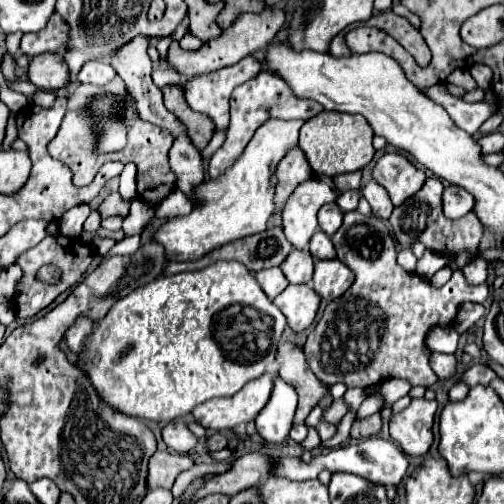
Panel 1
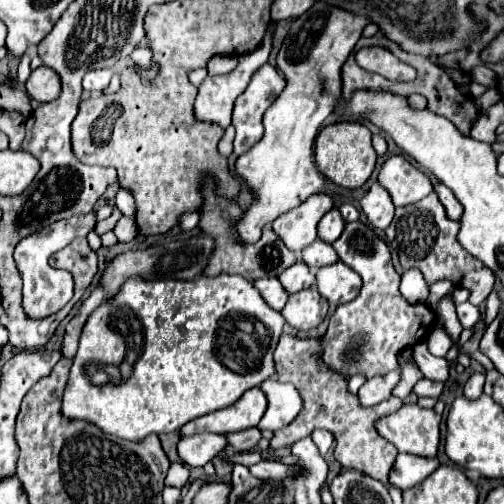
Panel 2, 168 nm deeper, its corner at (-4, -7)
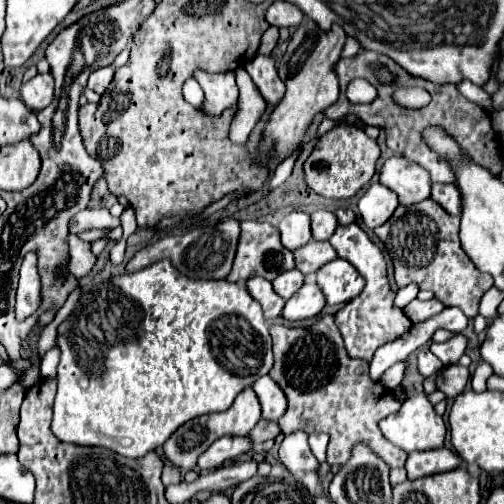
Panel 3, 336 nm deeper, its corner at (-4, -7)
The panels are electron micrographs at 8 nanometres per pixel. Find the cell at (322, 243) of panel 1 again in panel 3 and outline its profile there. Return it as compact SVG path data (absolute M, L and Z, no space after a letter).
M317 240L307 242L293 254L295 254L295 268L305 276L315 274L321 266L337 258L337 252L329 242L317 242Z

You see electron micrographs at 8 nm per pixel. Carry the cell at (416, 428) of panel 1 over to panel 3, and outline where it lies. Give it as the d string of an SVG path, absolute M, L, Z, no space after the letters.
M425 394L409 396L397 414L379 422L383 436L401 450L433 450L441 448L445 440L445 422L435 412Z

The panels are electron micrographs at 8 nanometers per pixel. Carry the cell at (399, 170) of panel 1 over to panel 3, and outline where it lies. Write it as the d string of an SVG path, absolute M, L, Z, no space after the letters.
M391 156L381 168L381 182L397 192L399 204L417 204L429 198L431 180L429 172L405 156Z

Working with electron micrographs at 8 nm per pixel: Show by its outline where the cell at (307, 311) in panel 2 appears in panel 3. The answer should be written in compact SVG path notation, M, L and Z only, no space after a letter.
M307 280L287 302L283 308L283 318L297 322L297 320L307 320L315 318L325 306L325 296L317 282Z

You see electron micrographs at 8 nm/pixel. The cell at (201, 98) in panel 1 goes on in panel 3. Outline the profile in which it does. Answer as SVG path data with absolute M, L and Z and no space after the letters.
M195 70L193 78L197 78L205 92L205 110L209 114L221 114L225 108L237 104L239 90L235 86L235 72L211 74L205 70Z

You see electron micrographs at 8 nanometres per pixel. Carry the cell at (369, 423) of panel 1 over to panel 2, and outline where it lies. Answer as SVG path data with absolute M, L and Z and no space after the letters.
M281 336L279 344L275 348L275 366L277 366L277 380L279 382L291 382L303 396L303 412L287 426L281 428L273 438L271 438L271 448L279 450L285 446L291 446L293 442L311 436L315 428L325 428L333 432L337 440L337 452L335 458L341 462L343 468L359 470L369 474L375 480L381 480L387 484L387 472L391 470L391 464L397 456L397 448L385 440L377 428L375 422L383 418L385 414L393 414L395 410L401 408L399 398L389 398L377 406L371 408L361 408L359 400L355 394L349 394L347 390L347 380L331 370L325 368L321 362L321 346L315 338L295 338L295 336Z

